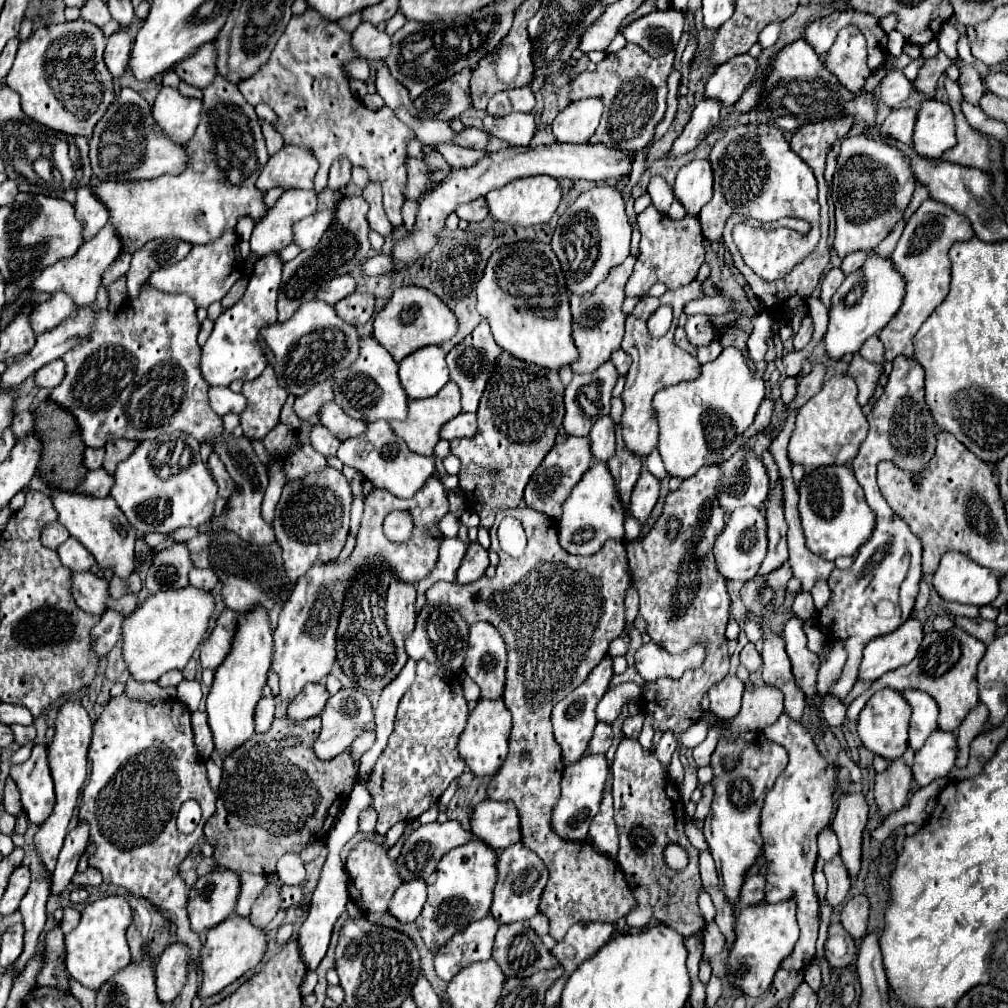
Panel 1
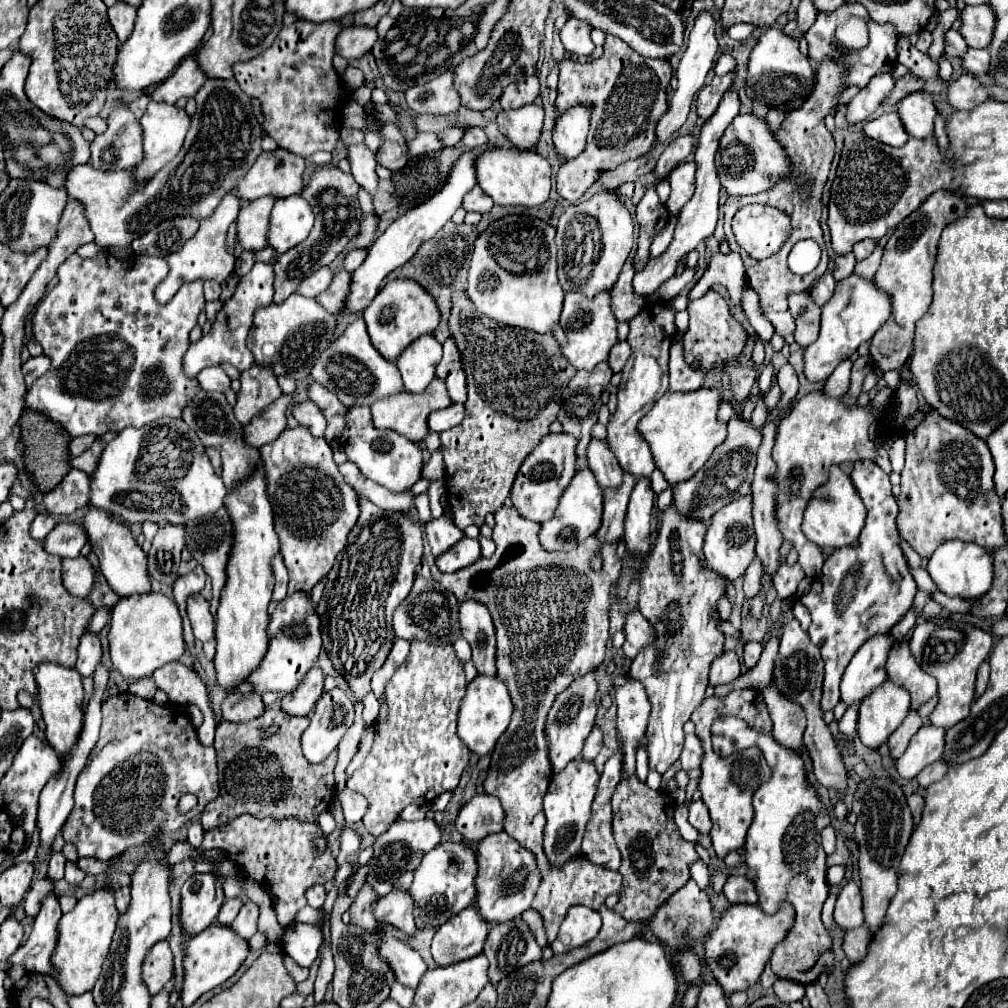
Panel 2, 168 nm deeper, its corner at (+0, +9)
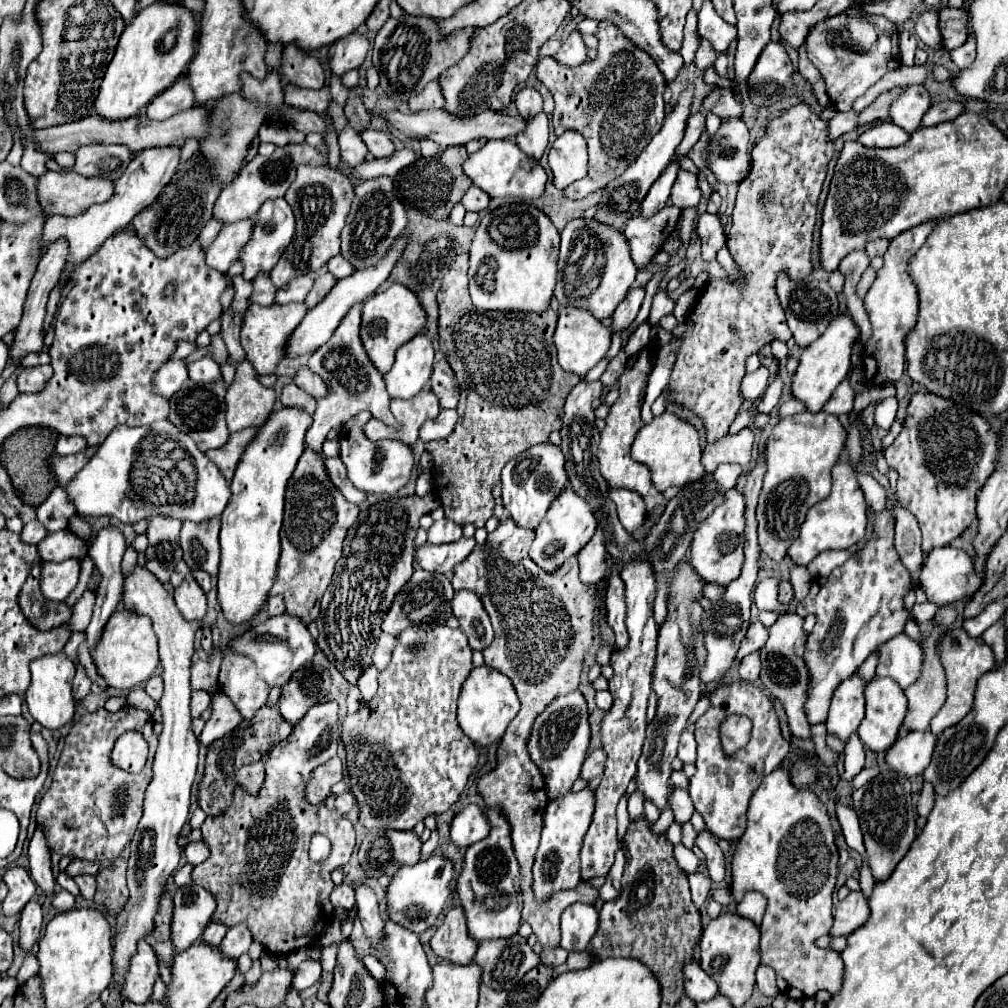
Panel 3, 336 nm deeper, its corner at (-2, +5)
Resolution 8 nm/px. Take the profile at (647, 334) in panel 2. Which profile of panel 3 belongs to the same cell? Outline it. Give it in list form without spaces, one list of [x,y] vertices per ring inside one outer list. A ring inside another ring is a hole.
[[[651,340],[637,354],[629,356],[627,370],[619,378],[619,398],[611,406],[609,416],[605,418],[607,424],[601,430],[601,442],[599,442],[599,452],[597,452],[599,470],[601,470],[603,478],[607,480],[607,484],[613,486],[613,488],[635,490],[641,496],[645,496],[651,490],[651,486],[653,486],[651,470],[645,464],[639,464],[639,462],[635,462],[631,458],[631,444],[633,444],[633,440],[635,440],[635,436],[637,436],[637,432],[641,428],[641,416],[639,416],[641,414],[641,402],[643,402],[643,394],[645,394],[645,388],[647,388],[649,374],[653,370],[653,360],[655,360],[657,348],[659,346],[655,346],[655,342]]]

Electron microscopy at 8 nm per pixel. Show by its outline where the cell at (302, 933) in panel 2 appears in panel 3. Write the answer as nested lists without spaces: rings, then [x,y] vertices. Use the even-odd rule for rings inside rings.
[[[307,958],[295,970],[293,988],[295,990],[305,990],[305,988],[313,986],[319,978],[321,978],[321,964],[317,960],[313,960],[313,958]]]

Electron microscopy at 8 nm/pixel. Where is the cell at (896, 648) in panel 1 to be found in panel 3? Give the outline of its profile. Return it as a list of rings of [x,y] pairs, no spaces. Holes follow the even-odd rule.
[[[859,672],[851,674],[843,680],[831,700],[829,718],[825,722],[827,732],[837,734],[843,742],[857,732],[863,716],[865,716],[865,688],[869,680],[865,680]]]

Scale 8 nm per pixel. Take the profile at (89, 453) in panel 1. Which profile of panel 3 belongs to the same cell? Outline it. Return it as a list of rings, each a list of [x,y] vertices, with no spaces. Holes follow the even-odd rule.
[[[61,436],[57,442],[57,454],[75,454],[87,448],[87,440],[83,436]]]

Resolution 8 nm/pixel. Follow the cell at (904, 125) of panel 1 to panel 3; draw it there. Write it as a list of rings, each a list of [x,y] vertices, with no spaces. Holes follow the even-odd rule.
[[[891,120],[877,124],[859,136],[859,142],[869,148],[895,148],[895,146],[903,146],[907,140],[909,134]]]

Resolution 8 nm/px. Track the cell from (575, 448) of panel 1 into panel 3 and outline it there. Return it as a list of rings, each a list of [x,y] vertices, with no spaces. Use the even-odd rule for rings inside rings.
[[[545,442],[537,444],[531,450],[515,456],[501,472],[501,492],[503,492],[503,506],[509,510],[511,518],[521,528],[535,530],[543,516],[547,514],[551,502],[557,498],[557,494],[567,484],[567,472],[565,472],[565,458],[559,446]]]

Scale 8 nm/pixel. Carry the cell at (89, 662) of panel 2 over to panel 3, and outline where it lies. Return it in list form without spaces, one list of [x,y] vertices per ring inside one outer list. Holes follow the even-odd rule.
[[[77,664],[77,674],[75,674],[75,680],[73,680],[73,694],[75,694],[75,700],[79,702],[83,696],[87,696],[91,690],[91,680],[87,678],[87,672],[81,664]]]

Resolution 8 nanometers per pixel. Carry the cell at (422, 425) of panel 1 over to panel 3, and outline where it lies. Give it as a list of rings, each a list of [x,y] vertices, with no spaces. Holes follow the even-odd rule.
[[[425,388],[411,400],[399,400],[399,398],[391,400],[391,412],[395,416],[395,424],[385,424],[373,418],[363,428],[365,436],[369,440],[393,438],[411,446],[417,442],[419,428],[423,426],[423,422],[433,420],[441,412],[441,406],[433,390]]]

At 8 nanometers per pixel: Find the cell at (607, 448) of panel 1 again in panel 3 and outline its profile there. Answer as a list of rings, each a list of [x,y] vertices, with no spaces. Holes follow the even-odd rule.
[[[609,488],[609,498],[617,504],[617,514],[627,532],[635,532],[643,526],[647,518],[647,510],[643,504],[643,498],[627,488]]]

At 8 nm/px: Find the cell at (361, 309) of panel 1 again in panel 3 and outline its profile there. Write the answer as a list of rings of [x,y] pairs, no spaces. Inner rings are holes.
[[[323,274],[323,276],[317,276],[315,278],[315,286],[313,286],[313,290],[311,290],[311,294],[307,294],[307,298],[305,298],[305,304],[309,306],[309,308],[313,308],[313,306],[317,306],[329,292],[331,292],[331,288],[337,284],[337,280],[333,278],[333,274]]]

